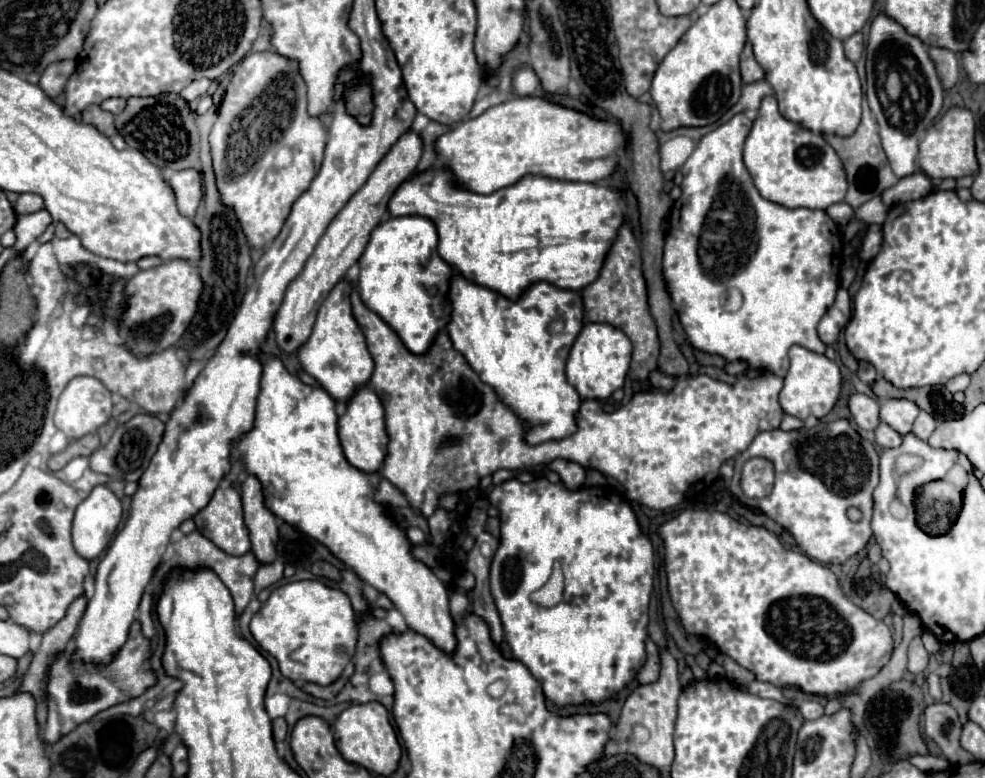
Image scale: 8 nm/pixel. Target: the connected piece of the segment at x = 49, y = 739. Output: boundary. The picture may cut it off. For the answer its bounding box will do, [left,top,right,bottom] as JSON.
[43,622,155,744]

